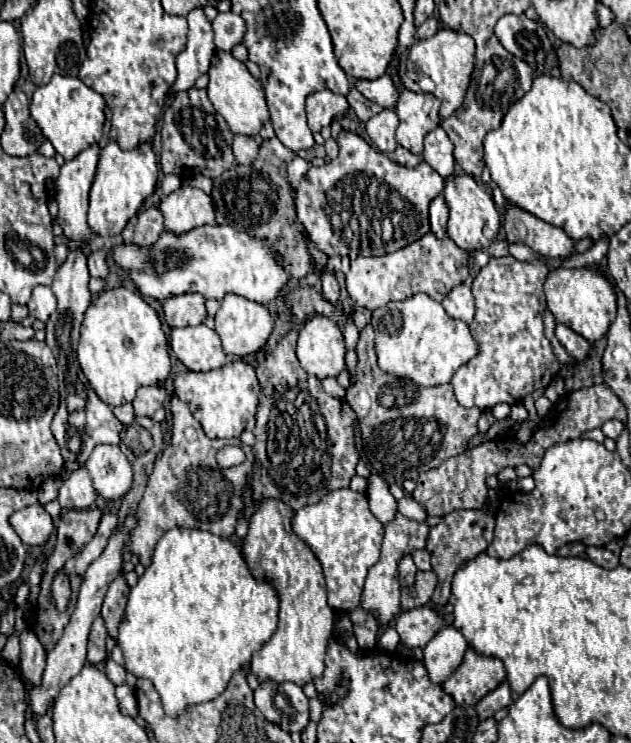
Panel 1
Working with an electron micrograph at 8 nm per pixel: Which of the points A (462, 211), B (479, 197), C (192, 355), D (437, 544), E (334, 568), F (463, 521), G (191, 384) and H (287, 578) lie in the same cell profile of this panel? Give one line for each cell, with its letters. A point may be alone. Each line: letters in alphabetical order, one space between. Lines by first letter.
A B
C
D F
E
G
H

